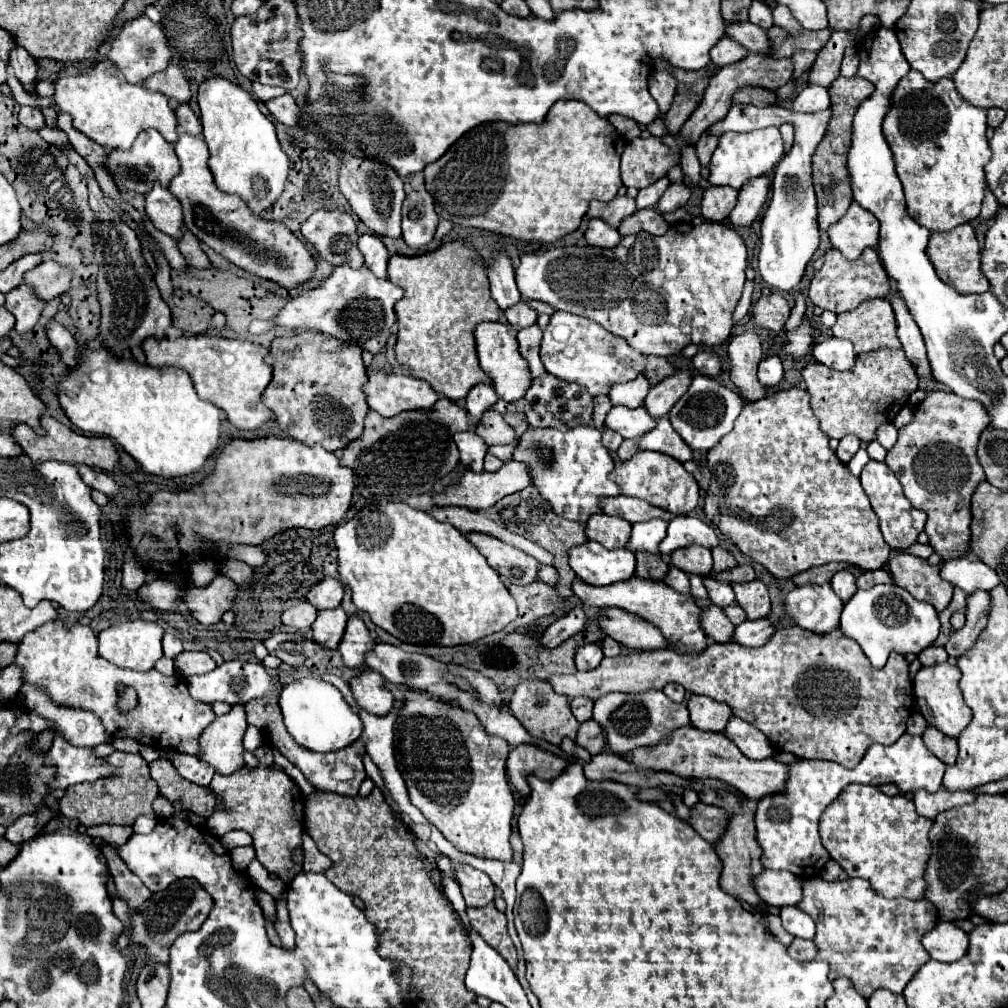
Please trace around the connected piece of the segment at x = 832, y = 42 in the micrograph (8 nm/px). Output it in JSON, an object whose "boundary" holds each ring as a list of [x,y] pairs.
{"boundary":[[[832,32],[830,40],[826,42],[824,50],[818,52],[818,58],[810,70],[810,82],[830,88],[830,84],[840,76],[840,64],[842,64],[844,50],[852,44],[854,44],[852,36],[844,32]]]}

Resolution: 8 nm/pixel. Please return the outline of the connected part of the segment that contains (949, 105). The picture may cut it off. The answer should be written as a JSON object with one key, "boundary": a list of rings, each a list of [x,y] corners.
{"boundary":[[[918,70],[900,78],[890,96],[882,130],[904,186],[908,214],[918,224],[934,232],[946,232],[980,214],[986,188],[984,164],[990,160],[986,128],[986,110],[966,102],[952,78],[928,82]]]}

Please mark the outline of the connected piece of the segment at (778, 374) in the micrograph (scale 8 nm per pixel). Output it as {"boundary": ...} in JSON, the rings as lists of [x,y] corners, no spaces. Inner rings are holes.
{"boundary":[[[770,356],[766,360],[760,362],[758,366],[758,380],[764,388],[772,388],[776,384],[780,384],[784,372],[782,372],[782,362],[778,356]]]}

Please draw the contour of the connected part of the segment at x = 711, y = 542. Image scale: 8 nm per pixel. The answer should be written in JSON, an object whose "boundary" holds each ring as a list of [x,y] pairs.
{"boundary":[[[674,516],[668,524],[668,534],[660,542],[660,552],[668,556],[672,550],[686,548],[686,546],[706,546],[714,548],[718,546],[718,536],[712,526],[702,522],[700,518],[694,516]]]}

